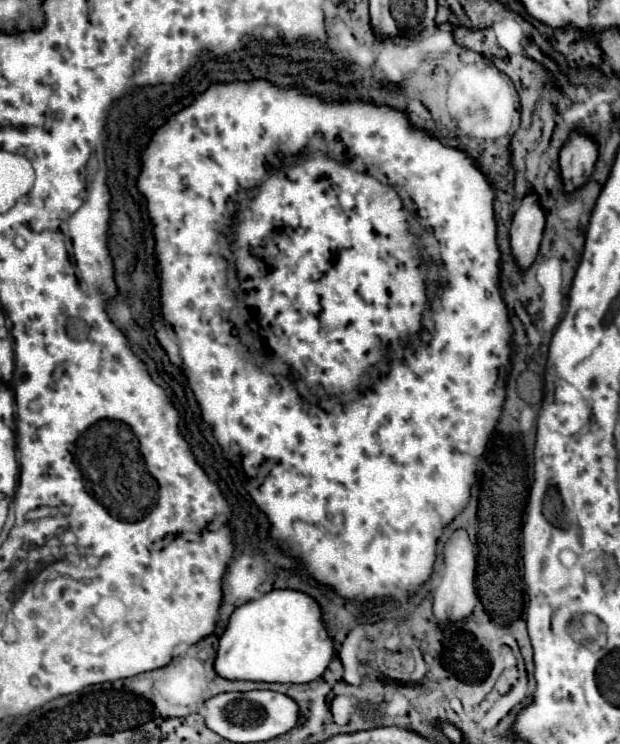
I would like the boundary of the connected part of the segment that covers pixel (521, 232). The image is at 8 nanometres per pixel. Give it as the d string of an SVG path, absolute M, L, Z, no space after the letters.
M528 193L528 197L520 201L510 227L510 245L520 267L528 267L536 259L544 225L546 215L540 207L540 197L536 197L536 193Z

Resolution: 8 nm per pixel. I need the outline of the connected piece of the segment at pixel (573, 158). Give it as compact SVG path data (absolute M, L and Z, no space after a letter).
M572 133L560 151L560 169L564 189L574 191L582 187L594 169L598 159L598 143L586 133Z

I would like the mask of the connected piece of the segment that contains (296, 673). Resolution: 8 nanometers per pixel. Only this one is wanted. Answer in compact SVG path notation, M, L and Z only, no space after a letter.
M276 589L266 595L262 595L256 601L248 601L240 605L228 619L228 625L218 641L216 649L216 659L214 659L214 669L220 677L230 679L230 681L262 681L262 683L310 683L318 679L332 655L334 647L330 637L322 637L320 631L324 629L322 615L318 603L300 593L300 591L290 591L290 589Z

